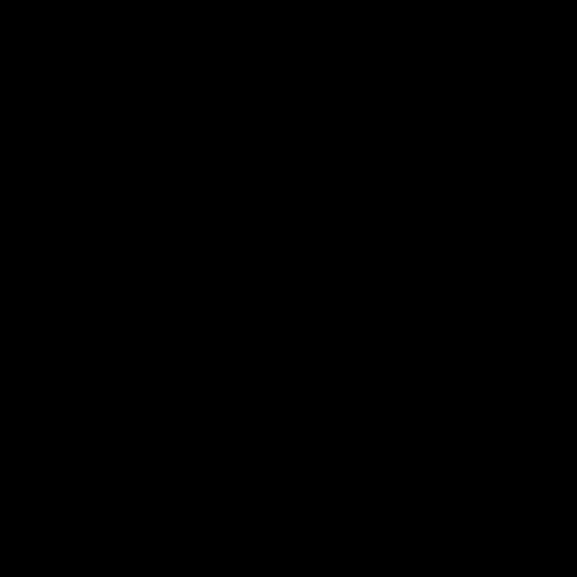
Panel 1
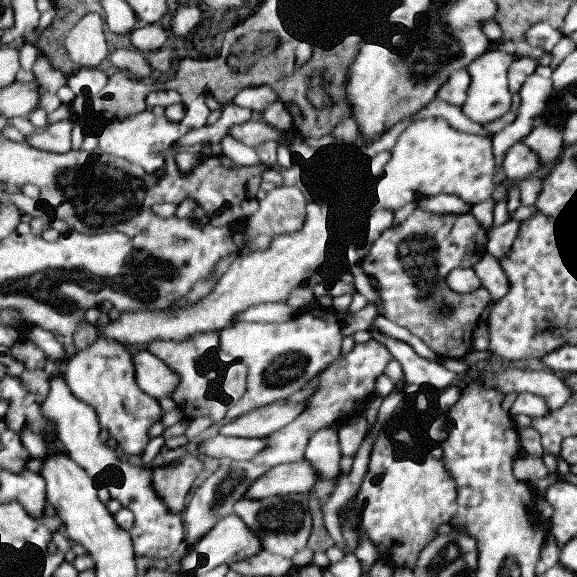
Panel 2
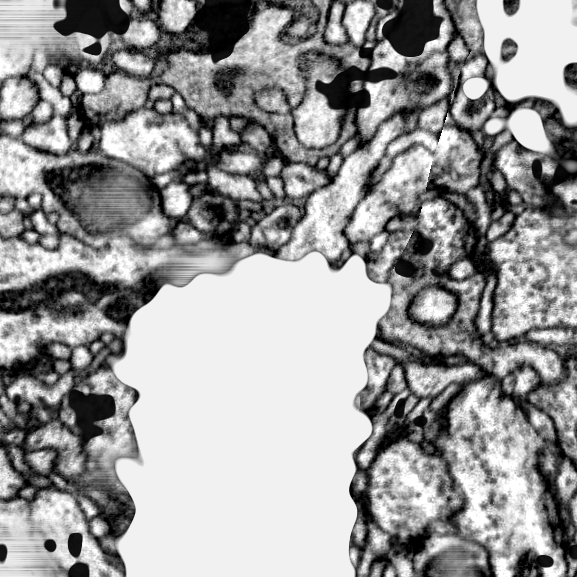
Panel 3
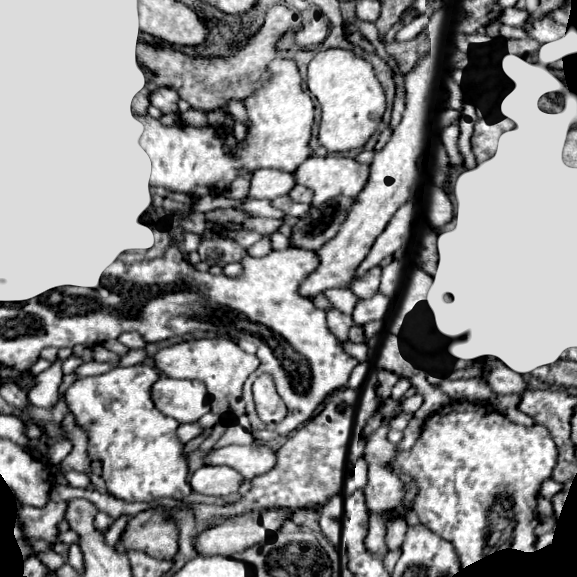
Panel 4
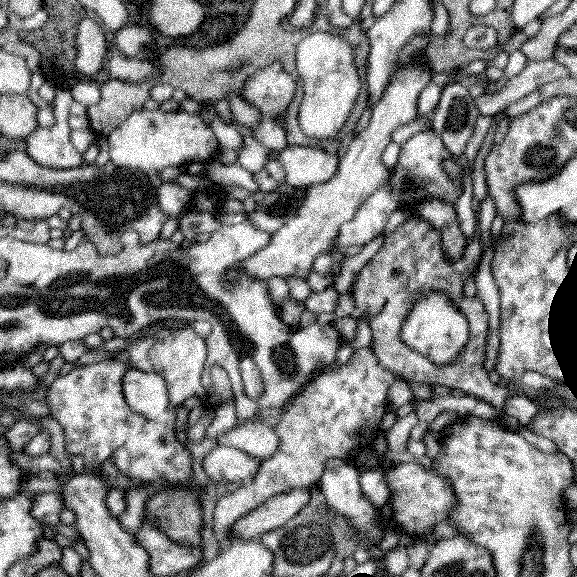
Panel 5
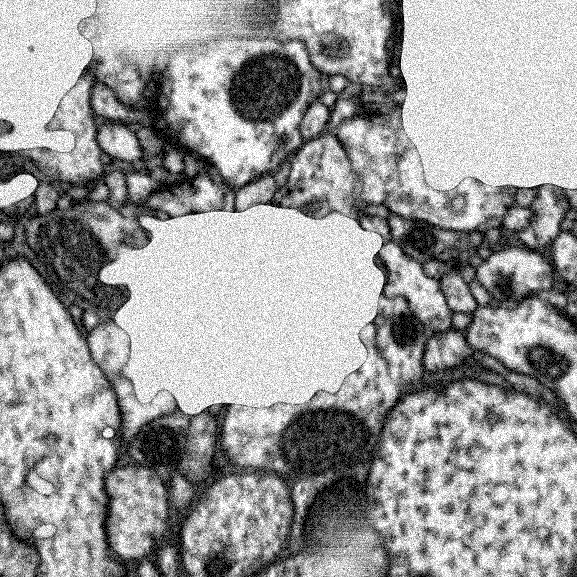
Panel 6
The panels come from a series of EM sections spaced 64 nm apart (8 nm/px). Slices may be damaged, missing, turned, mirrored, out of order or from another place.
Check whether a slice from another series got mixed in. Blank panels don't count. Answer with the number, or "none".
6

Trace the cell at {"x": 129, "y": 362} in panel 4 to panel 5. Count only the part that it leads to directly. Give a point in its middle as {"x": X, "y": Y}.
{"x": 183, "y": 357}

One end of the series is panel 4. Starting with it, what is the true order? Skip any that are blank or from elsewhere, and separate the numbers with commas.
4, 5, 3, 2

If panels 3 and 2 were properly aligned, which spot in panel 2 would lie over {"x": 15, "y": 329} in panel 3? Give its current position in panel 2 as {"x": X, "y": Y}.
{"x": 0, "y": 318}

